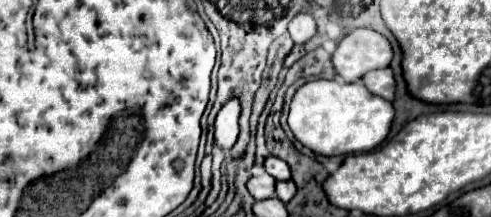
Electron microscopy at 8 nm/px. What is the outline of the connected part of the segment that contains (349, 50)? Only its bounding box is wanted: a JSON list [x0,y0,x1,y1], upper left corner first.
[332,27,394,83]

